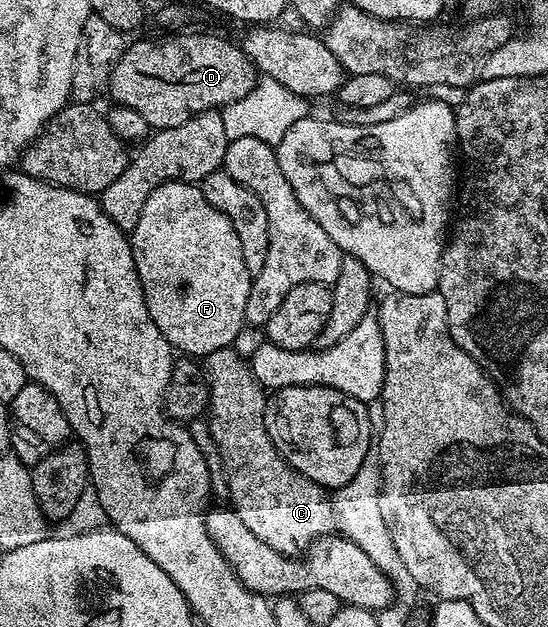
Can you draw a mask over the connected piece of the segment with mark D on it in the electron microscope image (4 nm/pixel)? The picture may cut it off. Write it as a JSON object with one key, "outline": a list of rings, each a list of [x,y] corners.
{"outline":[[[180,31],[177,37],[168,37],[165,41],[136,41],[125,48],[123,55],[118,59],[118,63],[114,67],[114,71],[108,80],[107,92],[112,93],[112,101],[118,105],[125,105],[126,107],[134,107],[134,111],[138,111],[146,119],[146,123],[153,130],[165,129],[166,127],[178,127],[178,123],[186,123],[186,119],[190,119],[194,115],[198,115],[207,109],[220,109],[225,105],[234,103],[238,99],[242,99],[242,95],[250,95],[250,91],[256,86],[258,80],[258,70],[253,65],[250,58],[248,58],[244,50],[240,48],[239,44],[227,41],[224,37],[215,37],[212,33],[184,33],[188,31]]]}

